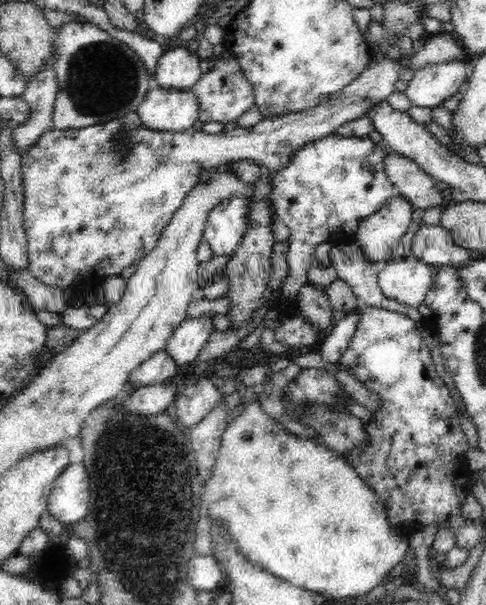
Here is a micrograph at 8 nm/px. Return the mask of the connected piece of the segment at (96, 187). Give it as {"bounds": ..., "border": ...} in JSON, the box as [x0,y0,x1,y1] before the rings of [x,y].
{"bounds":[20,32,467,308],"border":[[[454,32],[430,34],[409,56],[366,68],[345,88],[333,92],[327,102],[317,103],[302,112],[285,114],[281,118],[266,117],[254,126],[237,126],[220,134],[205,134],[192,128],[184,132],[147,128],[139,120],[137,111],[74,131],[53,131],[51,128],[22,156],[20,168],[24,197],[23,230],[28,240],[28,272],[51,288],[65,289],[75,308],[103,305],[107,303],[102,289],[105,274],[121,275],[125,268],[139,264],[145,253],[155,248],[164,226],[180,208],[188,191],[199,182],[203,170],[217,168],[225,162],[249,160],[260,167],[267,167],[271,172],[279,171],[303,146],[333,134],[343,123],[365,116],[371,108],[385,101],[396,90],[395,82],[399,80],[401,68],[415,71],[432,62],[467,59]]]}

